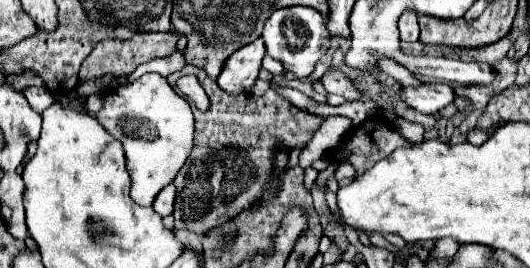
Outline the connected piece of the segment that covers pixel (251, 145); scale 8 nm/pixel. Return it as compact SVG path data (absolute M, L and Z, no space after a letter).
M186 66L182 74L194 74L198 78L210 98L210 110L200 112L192 106L196 122L194 148L174 180L174 228L188 228L196 234L206 234L232 220L246 210L256 196L260 196L272 168L270 156L276 142L282 140L290 148L308 144L324 118L292 106L272 88L264 96L254 96L250 92L226 94L196 66Z

